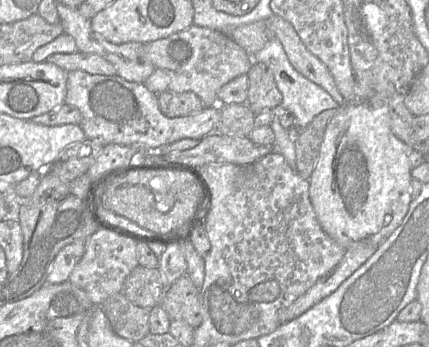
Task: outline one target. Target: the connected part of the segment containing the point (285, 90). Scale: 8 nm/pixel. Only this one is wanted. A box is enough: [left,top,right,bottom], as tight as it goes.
[252,37,339,141]

